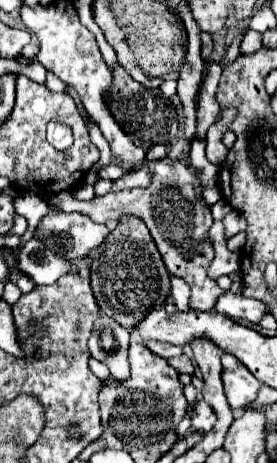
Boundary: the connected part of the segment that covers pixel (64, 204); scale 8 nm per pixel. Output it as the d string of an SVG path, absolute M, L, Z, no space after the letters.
M157 159L155 171L153 161L147 163L153 181L149 187L137 187L137 189L125 189L123 193L107 193L105 197L95 197L91 201L79 201L73 197L73 193L63 191L59 195L51 195L49 203L55 205L59 211L65 213L81 213L93 219L95 223L107 223L121 217L121 213L131 213L149 227L157 249L169 269L171 275L181 277L191 287L191 309L195 311L211 311L215 307L215 301L219 293L219 285L207 277L207 267L213 259L213 243L209 237L209 229L213 225L211 207L205 203L201 195L201 183L195 177L193 169L179 159Z

